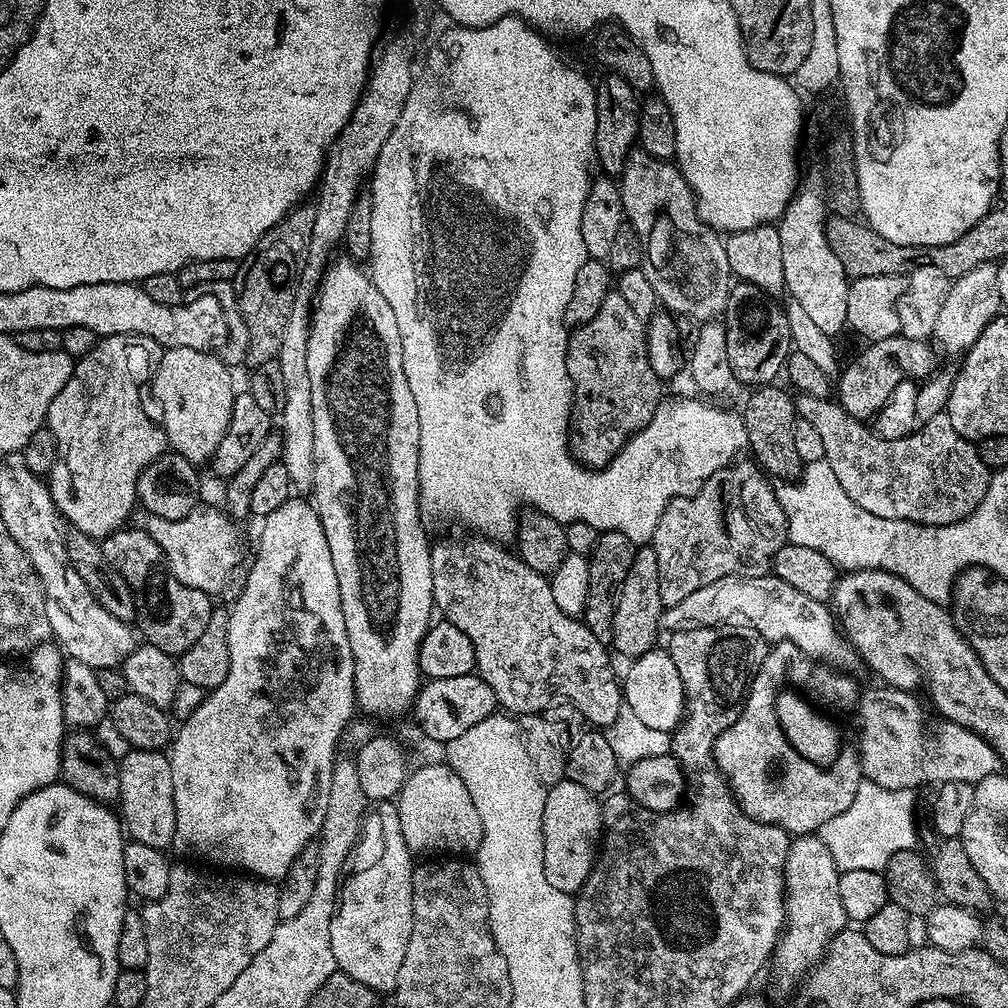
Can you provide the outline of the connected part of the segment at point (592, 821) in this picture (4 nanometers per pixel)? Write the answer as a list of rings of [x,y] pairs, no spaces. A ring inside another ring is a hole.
[[[567,778],[547,789],[542,814],[542,834],[544,835],[544,873],[551,888],[569,894],[579,893],[580,887],[591,874],[596,860],[596,844],[602,840],[602,804],[586,786],[578,786],[578,782],[570,782]]]

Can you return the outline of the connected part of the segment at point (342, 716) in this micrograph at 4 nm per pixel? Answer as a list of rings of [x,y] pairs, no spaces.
[[[290,498],[282,502],[282,506],[274,510],[274,514],[263,517],[262,524],[264,529],[260,532],[260,549],[255,549],[256,561],[253,569],[250,570],[249,580],[241,597],[231,605],[228,613],[230,674],[226,674],[226,682],[222,682],[222,686],[211,689],[201,705],[179,725],[170,744],[176,811],[174,844],[175,847],[180,848],[189,844],[194,851],[201,852],[202,855],[209,856],[220,864],[233,864],[236,867],[233,869],[243,870],[261,880],[280,882],[290,870],[294,858],[298,858],[301,850],[309,847],[320,835],[322,818],[326,818],[326,802],[330,802],[332,771],[338,759],[336,743],[339,742],[352,712],[357,711],[356,687],[354,686],[354,654],[350,650],[350,638],[346,634],[346,618],[342,618],[338,574],[334,570],[334,558],[330,558],[326,530],[322,530],[320,525],[320,513],[307,499]]]

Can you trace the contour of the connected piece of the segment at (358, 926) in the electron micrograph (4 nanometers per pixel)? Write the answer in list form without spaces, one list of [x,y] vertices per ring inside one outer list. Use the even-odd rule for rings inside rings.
[[[384,802],[379,808],[380,812],[369,811],[360,825],[360,836],[352,849],[352,859],[340,885],[336,913],[330,922],[330,946],[339,971],[345,972],[352,980],[362,982],[362,986],[370,986],[377,994],[384,994],[395,989],[410,940],[414,853],[403,837],[397,805]]]

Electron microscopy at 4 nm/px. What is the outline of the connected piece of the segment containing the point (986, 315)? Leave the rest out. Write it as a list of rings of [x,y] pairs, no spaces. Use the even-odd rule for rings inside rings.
[[[978,264],[949,283],[946,302],[942,302],[938,322],[934,322],[932,327],[932,336],[940,343],[940,348],[946,355],[959,357],[972,347],[978,334],[982,334],[982,330],[1001,312],[996,264]]]

